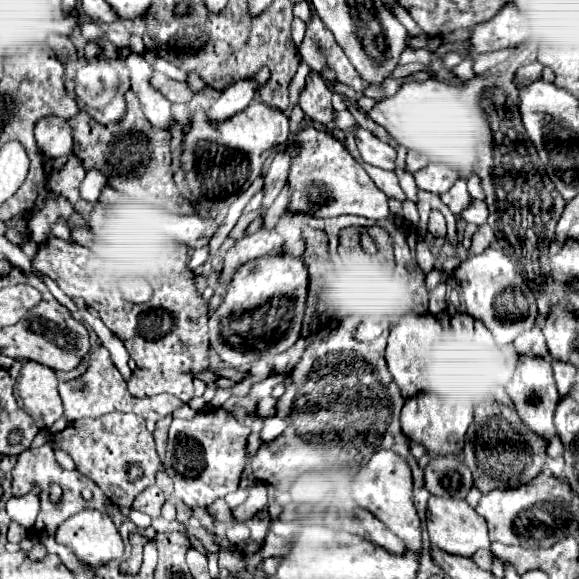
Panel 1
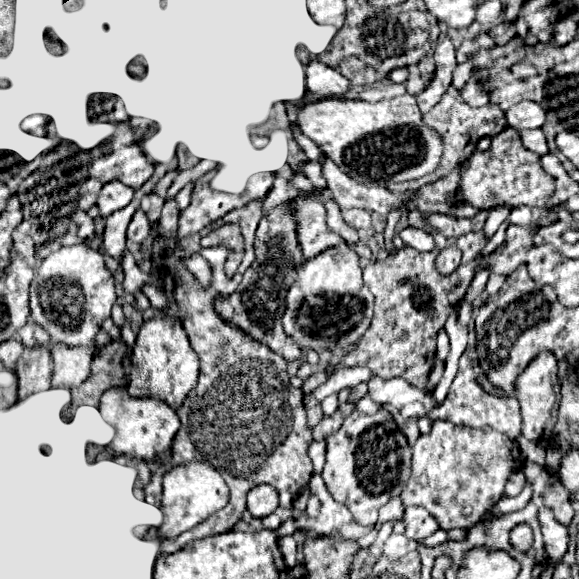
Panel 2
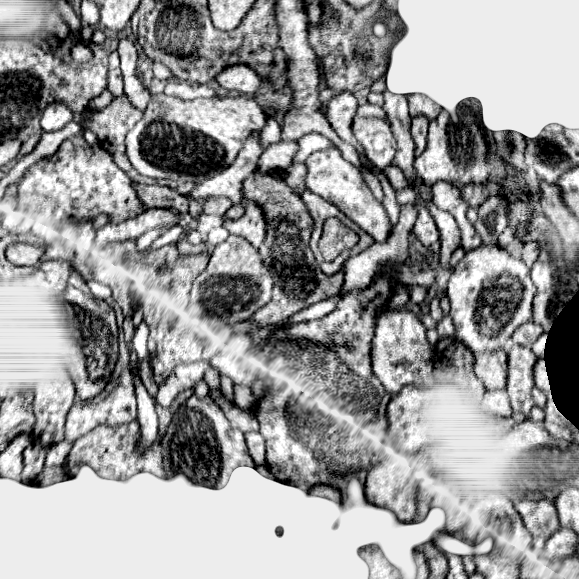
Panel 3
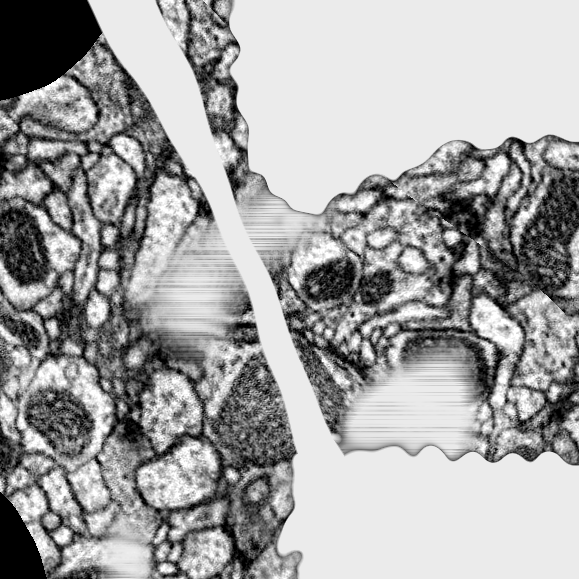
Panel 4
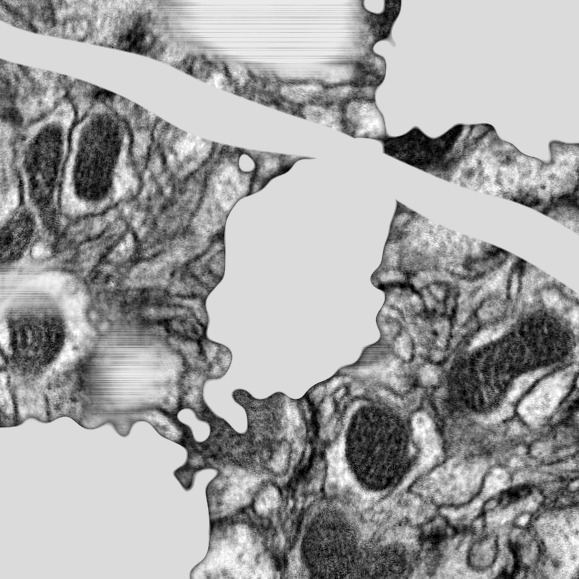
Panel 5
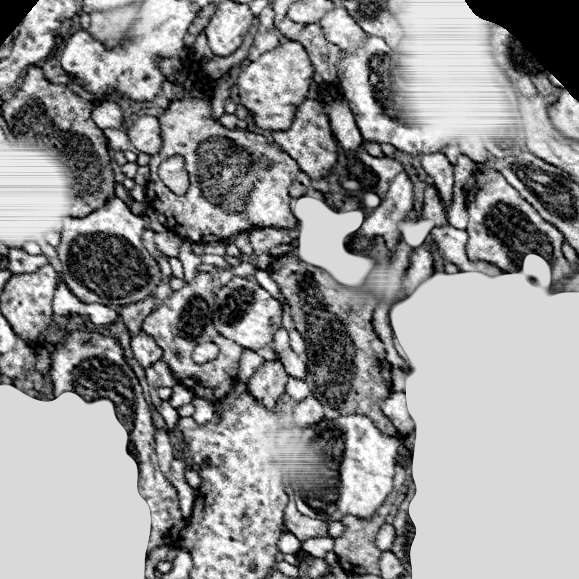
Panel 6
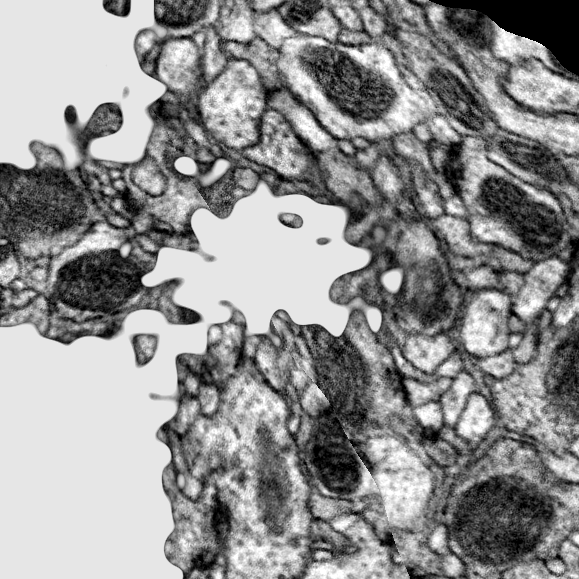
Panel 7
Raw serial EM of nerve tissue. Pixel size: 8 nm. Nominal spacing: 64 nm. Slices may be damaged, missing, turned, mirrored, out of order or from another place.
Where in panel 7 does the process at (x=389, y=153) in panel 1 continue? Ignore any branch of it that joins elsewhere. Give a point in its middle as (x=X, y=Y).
(x=484, y=326)

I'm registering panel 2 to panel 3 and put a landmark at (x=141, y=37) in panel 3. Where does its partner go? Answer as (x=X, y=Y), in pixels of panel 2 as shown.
(x=424, y=39)

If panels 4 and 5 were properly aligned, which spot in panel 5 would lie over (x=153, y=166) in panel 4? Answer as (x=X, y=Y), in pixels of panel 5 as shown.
(x=231, y=154)

